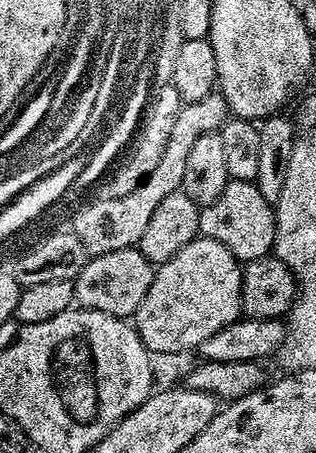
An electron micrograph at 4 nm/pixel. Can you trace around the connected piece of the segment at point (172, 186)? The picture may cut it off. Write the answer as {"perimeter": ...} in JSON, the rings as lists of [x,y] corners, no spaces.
{"perimeter":[[[221,94],[210,96],[202,104],[186,104],[180,118],[176,120],[176,130],[172,130],[172,138],[168,140],[168,150],[164,150],[164,158],[160,158],[160,166],[152,170],[152,174],[143,184],[136,186],[128,198],[111,200],[101,198],[95,204],[86,204],[74,216],[72,231],[84,242],[91,257],[104,254],[116,254],[116,250],[138,248],[144,233],[152,223],[156,209],[160,202],[168,198],[168,194],[182,191],[184,170],[188,170],[188,154],[192,154],[192,146],[200,142],[200,138],[217,133],[231,119],[230,107],[226,105],[226,98]]]}

